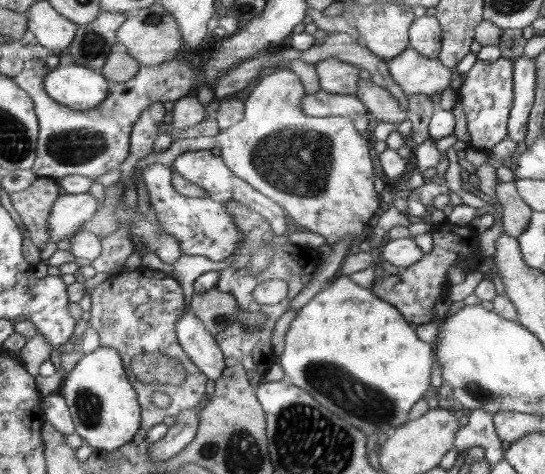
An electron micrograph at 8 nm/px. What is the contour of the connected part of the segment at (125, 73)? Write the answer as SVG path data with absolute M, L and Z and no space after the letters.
M116 42L108 54L102 74L110 83L125 83L136 75L141 65L134 59L122 43Z

